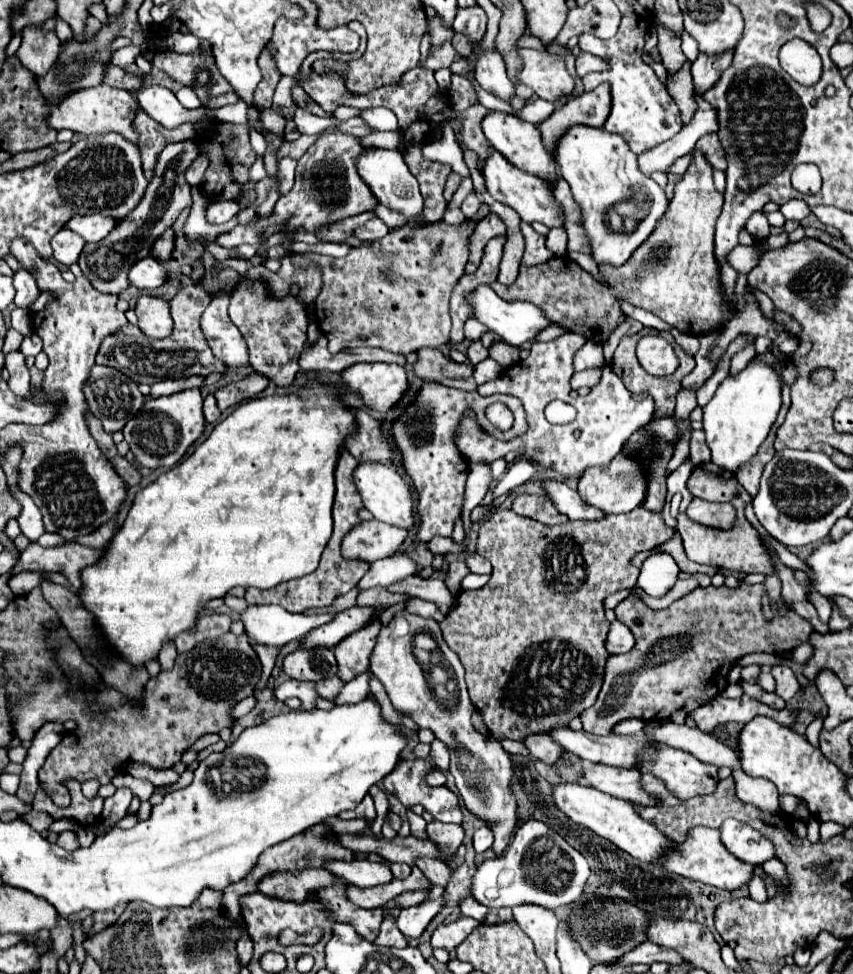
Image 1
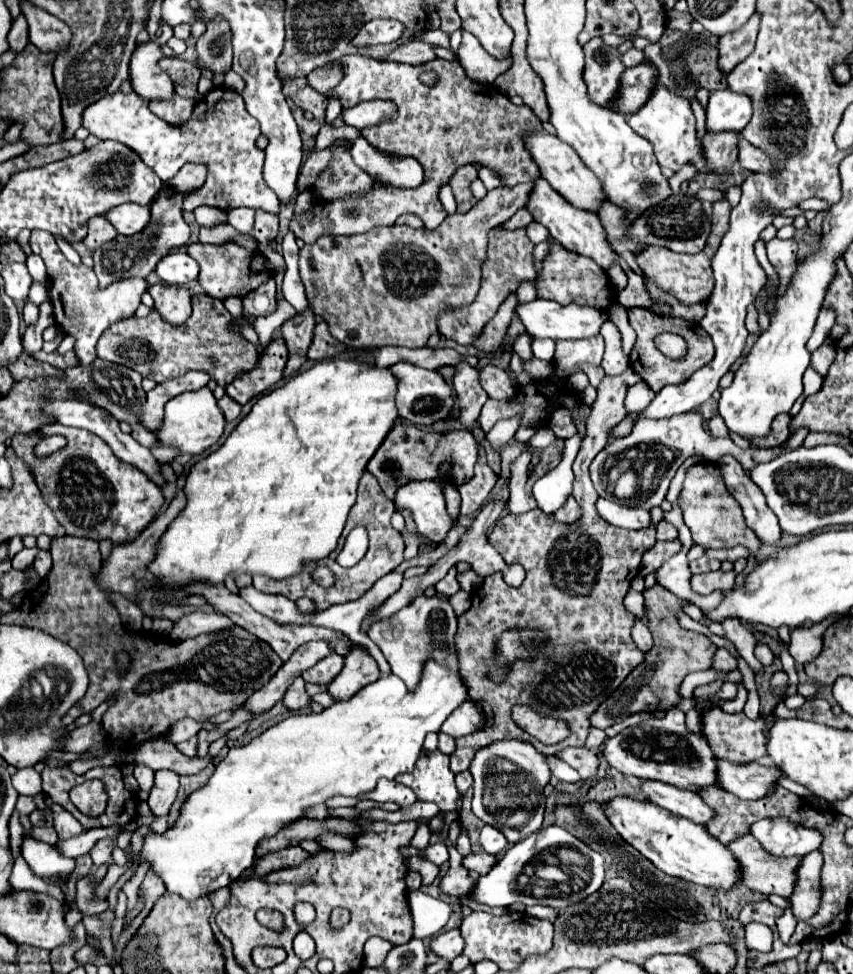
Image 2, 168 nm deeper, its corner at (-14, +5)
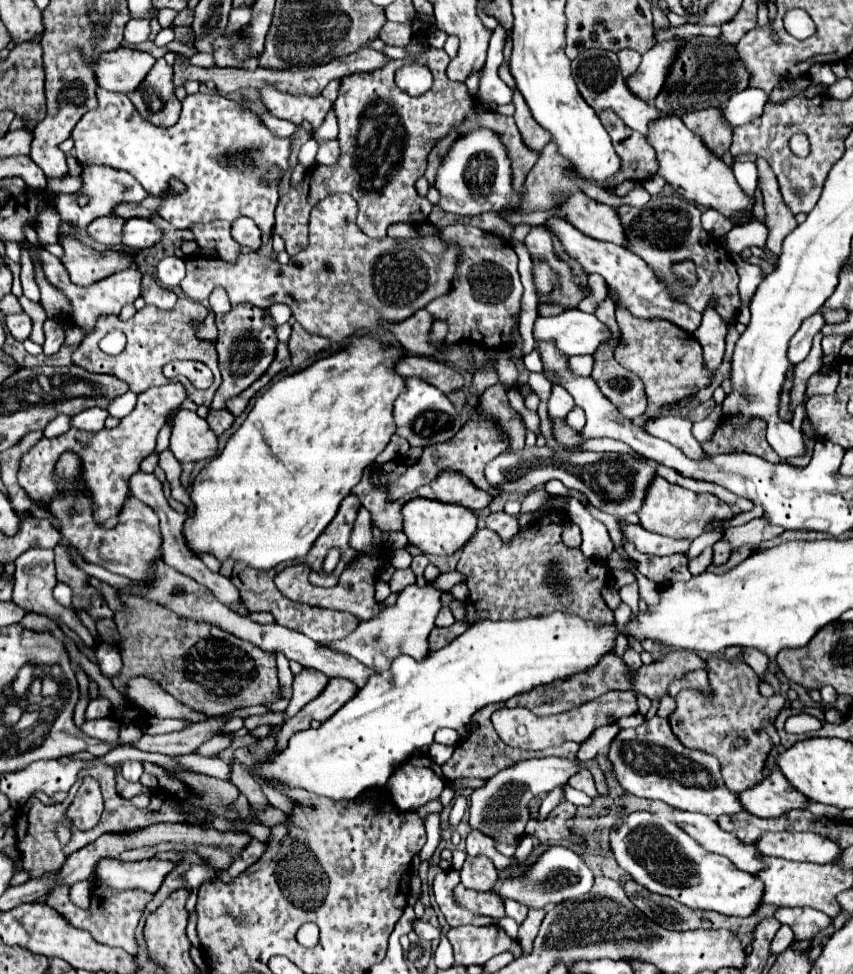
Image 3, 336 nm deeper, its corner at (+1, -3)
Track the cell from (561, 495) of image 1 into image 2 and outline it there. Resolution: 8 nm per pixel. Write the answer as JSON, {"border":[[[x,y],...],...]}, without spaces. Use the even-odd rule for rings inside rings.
{"border":[[[607,499],[597,501],[597,511],[605,521],[609,521],[615,527],[623,527],[623,529],[645,529],[651,523],[649,511],[617,505]]]}

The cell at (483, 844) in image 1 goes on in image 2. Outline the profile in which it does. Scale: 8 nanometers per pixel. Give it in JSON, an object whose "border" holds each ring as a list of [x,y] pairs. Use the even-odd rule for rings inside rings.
{"border":[[[485,825],[485,827],[481,829],[481,839],[479,839],[479,841],[481,841],[483,849],[489,851],[489,853],[493,853],[493,855],[501,853],[501,851],[507,847],[505,835],[503,835],[499,829],[491,827],[491,825]]]}

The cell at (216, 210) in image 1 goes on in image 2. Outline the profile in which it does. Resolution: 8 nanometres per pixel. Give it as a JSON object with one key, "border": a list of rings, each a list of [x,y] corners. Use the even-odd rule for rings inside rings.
{"border":[[[239,207],[227,213],[229,217],[229,225],[233,225],[239,233],[251,233],[253,231],[253,223],[255,223],[255,209],[247,209],[247,207]]]}

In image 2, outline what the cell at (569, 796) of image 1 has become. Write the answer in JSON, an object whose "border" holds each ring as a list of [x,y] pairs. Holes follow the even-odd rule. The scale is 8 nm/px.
{"border":[[[617,797],[601,805],[601,809],[605,811],[617,833],[623,837],[623,841],[635,847],[659,871],[683,881],[705,885],[715,891],[729,891],[741,883],[739,861],[723,843],[711,837],[703,825],[675,817],[675,813],[651,805],[651,801],[639,801],[631,797]]]}

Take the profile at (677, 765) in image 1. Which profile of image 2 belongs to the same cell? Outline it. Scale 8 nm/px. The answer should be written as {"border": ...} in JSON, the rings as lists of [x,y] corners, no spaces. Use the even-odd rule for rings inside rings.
{"border":[[[763,757],[761,761],[749,765],[735,765],[729,761],[717,761],[717,765],[721,789],[749,801],[771,795],[783,777],[783,773],[779,773],[779,767],[769,757]]]}

